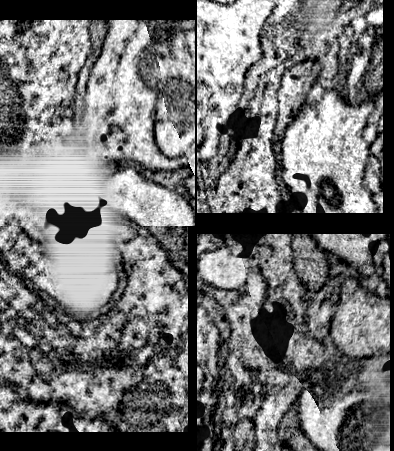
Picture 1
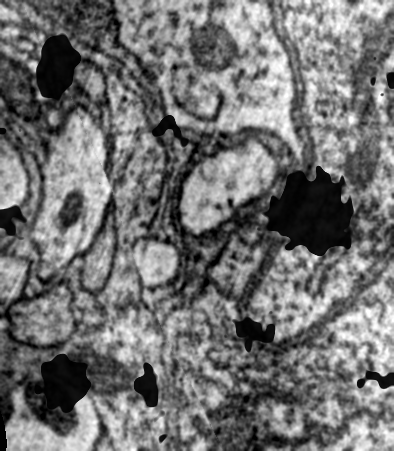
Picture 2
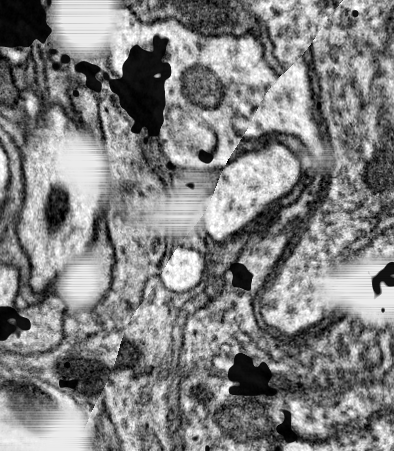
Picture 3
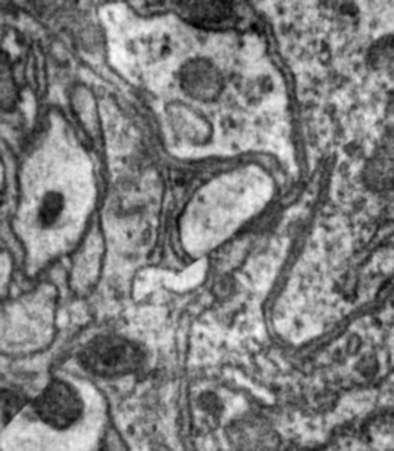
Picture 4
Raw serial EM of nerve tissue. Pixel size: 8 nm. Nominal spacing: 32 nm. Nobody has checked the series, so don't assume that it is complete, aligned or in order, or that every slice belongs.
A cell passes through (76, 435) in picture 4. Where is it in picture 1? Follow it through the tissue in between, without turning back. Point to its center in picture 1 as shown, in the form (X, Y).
(354, 444)

